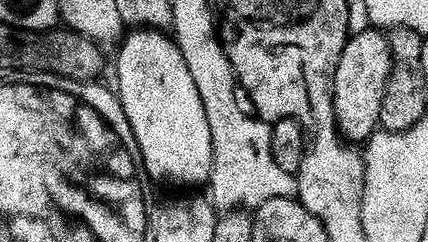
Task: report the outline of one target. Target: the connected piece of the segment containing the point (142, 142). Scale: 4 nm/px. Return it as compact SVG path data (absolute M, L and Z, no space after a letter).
M132 29L119 40L114 90L126 113L126 121L130 121L130 129L134 129L143 174L145 171L156 183L173 183L176 187L196 187L200 183L201 186L207 184L212 172L210 124L206 122L202 97L198 97L198 85L194 85L194 77L186 69L175 38L163 34L160 29Z

